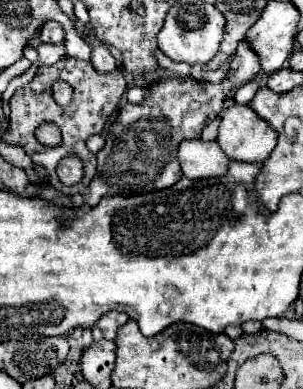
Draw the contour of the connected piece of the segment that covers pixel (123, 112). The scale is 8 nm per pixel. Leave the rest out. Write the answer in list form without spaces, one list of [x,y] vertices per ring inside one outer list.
[[[242,41],[228,67],[228,77],[218,85],[202,85],[190,75],[166,77],[150,83],[150,95],[142,103],[126,103],[124,107],[120,107],[116,123],[110,125],[110,131],[106,135],[106,145],[98,153],[98,173],[90,181],[88,189],[78,195],[62,195],[52,187],[38,187],[40,197],[54,205],[80,207],[84,203],[96,205],[102,197],[136,195],[172,187],[182,177],[180,163],[176,157],[178,145],[184,139],[198,139],[200,131],[222,111],[226,95],[232,89],[238,89],[244,83],[252,81],[258,71],[258,55],[246,45],[246,41]]]

